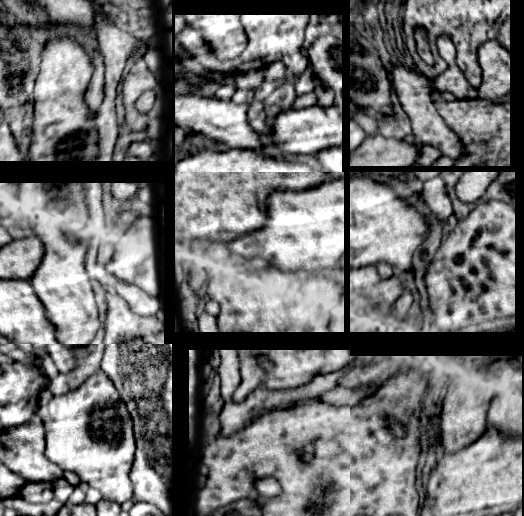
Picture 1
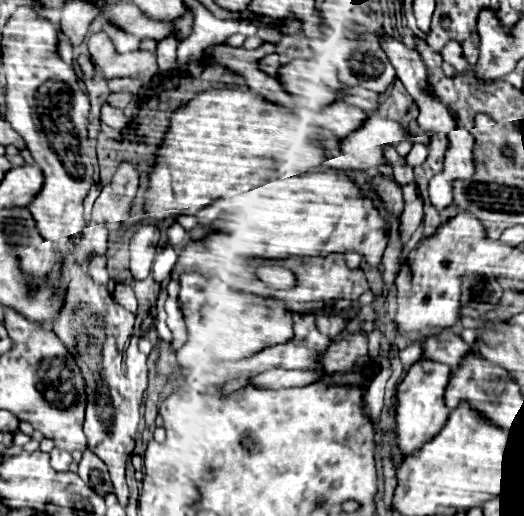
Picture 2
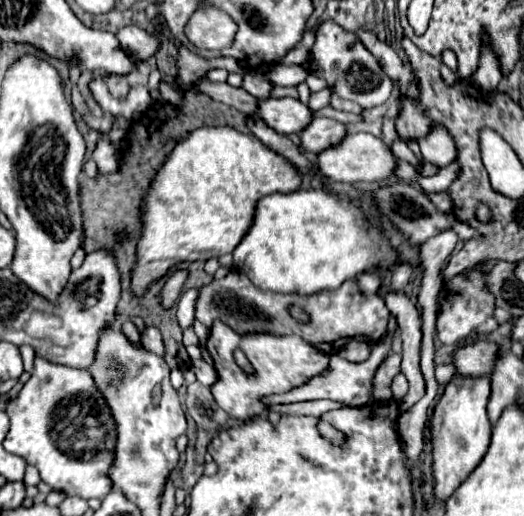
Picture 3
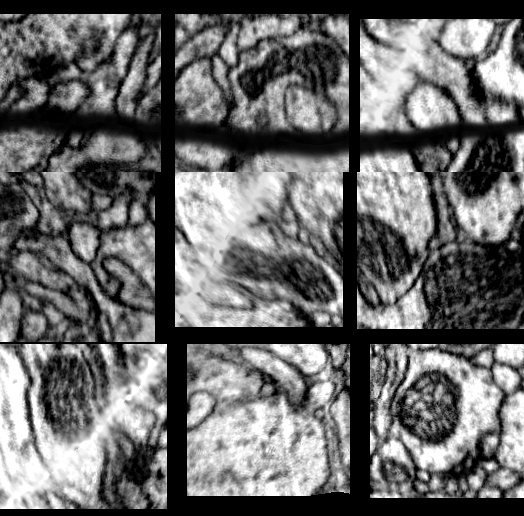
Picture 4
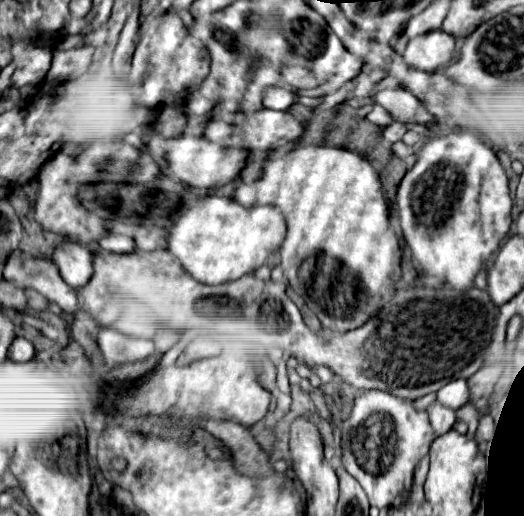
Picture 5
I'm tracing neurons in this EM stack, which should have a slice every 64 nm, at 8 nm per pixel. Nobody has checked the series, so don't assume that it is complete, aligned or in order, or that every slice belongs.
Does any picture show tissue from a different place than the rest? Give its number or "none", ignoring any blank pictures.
none

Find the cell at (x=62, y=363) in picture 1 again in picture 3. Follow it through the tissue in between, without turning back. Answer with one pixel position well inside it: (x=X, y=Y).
(x=59, y=422)

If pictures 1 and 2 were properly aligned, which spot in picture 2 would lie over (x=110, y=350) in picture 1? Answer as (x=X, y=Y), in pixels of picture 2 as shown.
(x=57, y=317)

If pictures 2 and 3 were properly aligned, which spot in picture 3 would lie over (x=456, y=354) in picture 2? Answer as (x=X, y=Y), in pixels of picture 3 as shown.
(x=499, y=365)

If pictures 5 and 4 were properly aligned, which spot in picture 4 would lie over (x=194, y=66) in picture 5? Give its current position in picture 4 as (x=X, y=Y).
(x=215, y=111)

